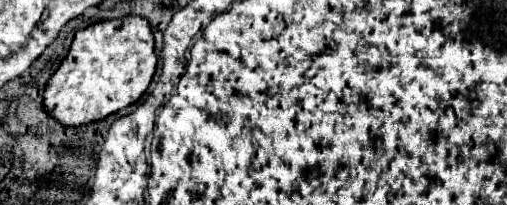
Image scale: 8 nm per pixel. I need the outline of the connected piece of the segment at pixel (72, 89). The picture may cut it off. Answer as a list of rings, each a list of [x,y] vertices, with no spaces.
[[[128,16],[78,30],[68,56],[50,76],[44,88],[42,108],[62,126],[82,126],[134,104],[148,88],[156,72],[154,38],[148,20]]]

